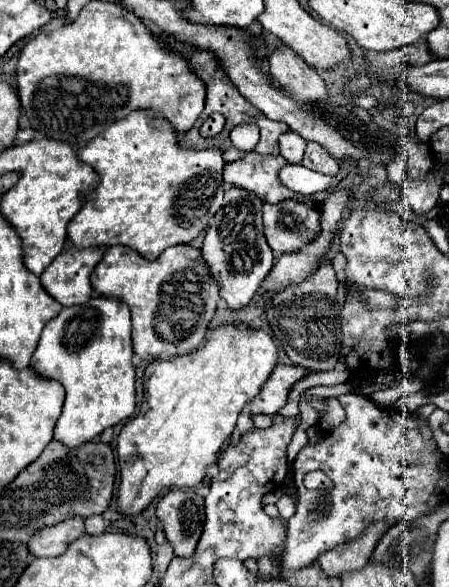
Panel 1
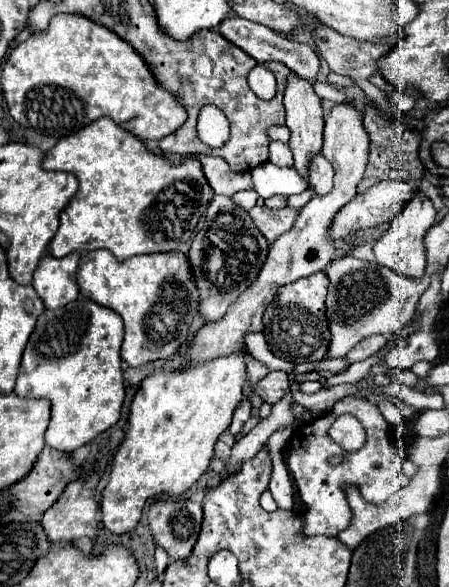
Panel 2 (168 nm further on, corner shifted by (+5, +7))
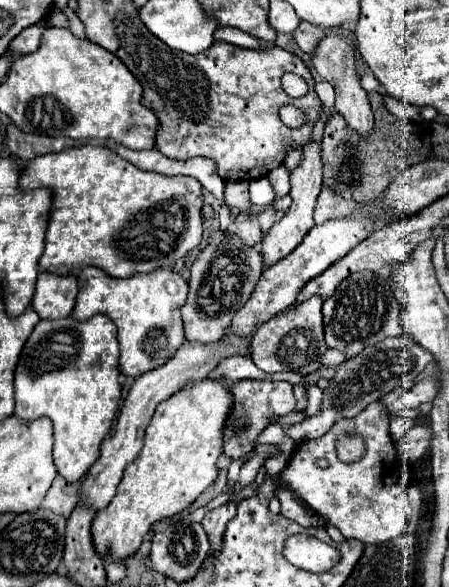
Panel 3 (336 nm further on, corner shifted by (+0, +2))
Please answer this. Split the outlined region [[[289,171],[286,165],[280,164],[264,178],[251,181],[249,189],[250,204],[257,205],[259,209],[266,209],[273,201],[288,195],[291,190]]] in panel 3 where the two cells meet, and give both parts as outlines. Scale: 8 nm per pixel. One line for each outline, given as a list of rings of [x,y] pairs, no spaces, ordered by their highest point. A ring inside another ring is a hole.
[[[280,164],[279,167],[276,167],[276,169],[266,175],[268,183],[271,183],[272,190],[274,191],[274,201],[285,197],[291,190],[289,171],[286,165]]]
[[[266,176],[250,182],[249,199],[250,204],[257,205],[259,209],[269,208],[270,204],[272,204],[274,191]]]

